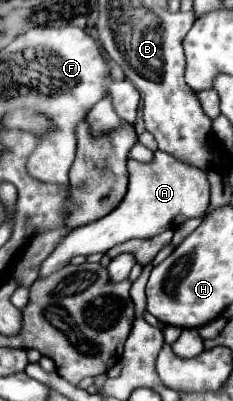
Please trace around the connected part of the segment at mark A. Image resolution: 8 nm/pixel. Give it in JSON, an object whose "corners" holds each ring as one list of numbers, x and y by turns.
{"corners":[[157,150,153,160,147,164,129,160,127,170,129,170,129,190,123,202,97,222,75,228,41,264,41,278,67,266,69,260,77,254,83,256,95,252,103,254,115,244,121,244,131,238,153,238,171,228,173,222,177,222,179,226,189,218,201,218,209,208,207,174,203,174,201,170,191,170,191,166,183,166,181,162,175,162,175,158,171,158,169,154]]}

